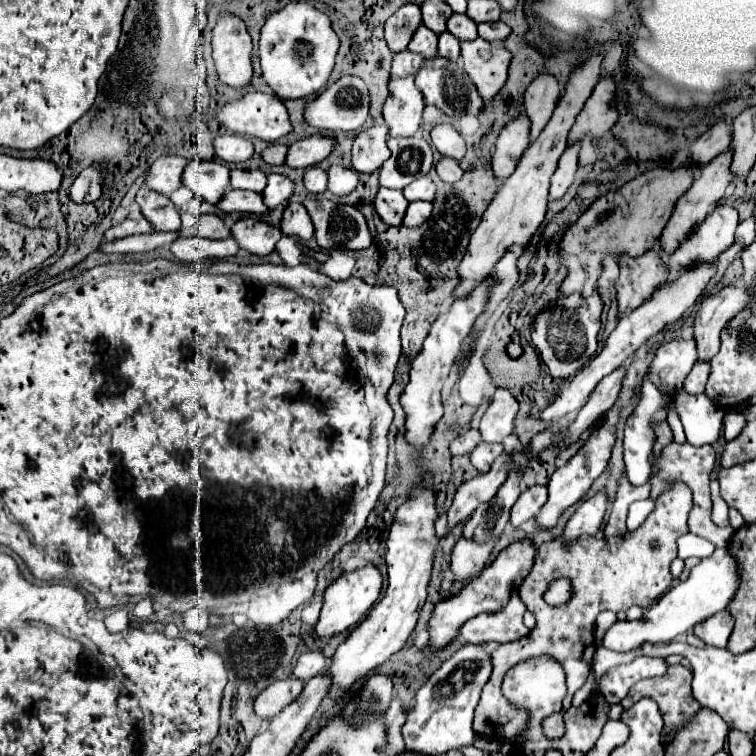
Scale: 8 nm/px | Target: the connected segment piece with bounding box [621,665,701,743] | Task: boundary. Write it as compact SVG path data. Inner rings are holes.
M673 665L673 667L669 667L669 671L665 673L665 679L645 679L645 681L633 685L631 691L629 691L629 695L627 695L627 699L623 699L621 705L624 709L629 709L633 707L641 697L653 699L653 701L659 705L659 713L661 713L663 723L665 723L665 737L667 737L667 743L669 743L669 741L679 733L679 729L681 729L687 721L691 721L691 719L699 713L699 709L701 709L701 705L699 705L699 703L693 699L693 695L691 695L691 681L693 681L693 673L691 673L689 667Z

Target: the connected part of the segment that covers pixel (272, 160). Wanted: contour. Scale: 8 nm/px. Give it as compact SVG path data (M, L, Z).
M273 143L263 151L263 161L269 165L283 165L287 159L287 147L281 143Z

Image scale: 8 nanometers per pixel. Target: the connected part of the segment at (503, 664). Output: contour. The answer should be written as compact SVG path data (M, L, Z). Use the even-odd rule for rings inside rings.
M675 481L667 491L663 491L657 501L655 509L649 513L645 523L627 532L621 539L607 539L599 541L595 537L579 537L571 543L565 543L563 539L545 541L539 551L535 565L527 579L519 587L519 597L525 603L525 607L535 615L537 625L529 633L529 637L517 641L499 645L493 655L493 675L489 683L483 687L481 701L475 709L475 721L473 731L485 737L505 737L513 739L521 733L527 725L528 717L525 711L515 709L505 701L501 695L501 681L503 675L521 659L537 657L543 653L549 653L555 657L567 673L567 697L562 703L563 711L571 707L571 699L577 689L587 679L587 673L591 671L591 659L595 655L595 637L593 627L595 619L601 611L627 611L633 605L639 605L643 609L657 603L657 599L671 589L673 575L671 575L671 563L677 557L677 537L687 533L687 515L693 507L691 503L691 491L683 481ZM651 541L657 541L659 547L653 549ZM557 577L569 577L573 583L573 597L567 605L561 607L549 607L543 601L543 591L549 587L549 583Z

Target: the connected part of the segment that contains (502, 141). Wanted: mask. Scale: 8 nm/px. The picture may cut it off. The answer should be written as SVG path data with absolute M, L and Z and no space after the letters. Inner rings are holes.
M521 113L513 121L509 121L503 127L503 131L499 133L497 149L493 153L493 163L491 163L495 177L507 179L515 171L515 167L517 167L523 151L531 143L529 141L531 139L529 137L529 133L531 133L529 125L531 125L531 119L525 113Z

